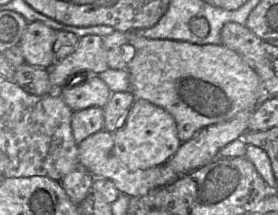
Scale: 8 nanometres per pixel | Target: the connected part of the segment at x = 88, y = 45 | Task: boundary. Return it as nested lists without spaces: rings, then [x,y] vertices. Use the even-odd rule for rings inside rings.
[[[87,35],[79,39],[70,55],[48,69],[49,80],[58,91],[72,81],[74,76],[83,77],[98,75],[108,69],[102,37]]]

